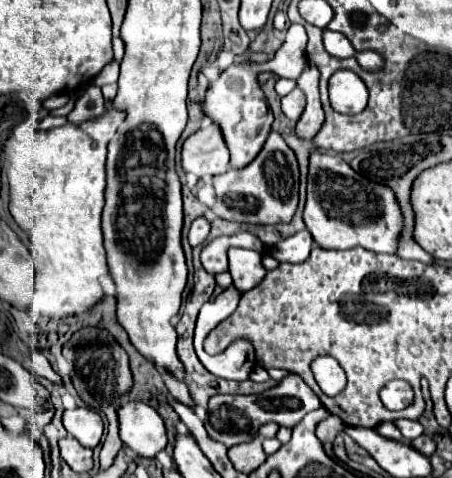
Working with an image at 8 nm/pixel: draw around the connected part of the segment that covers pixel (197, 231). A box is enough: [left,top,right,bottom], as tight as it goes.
[189,217,209,247]

